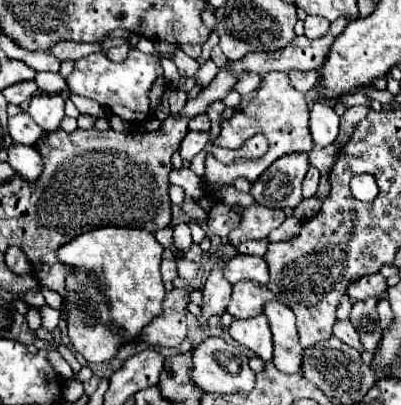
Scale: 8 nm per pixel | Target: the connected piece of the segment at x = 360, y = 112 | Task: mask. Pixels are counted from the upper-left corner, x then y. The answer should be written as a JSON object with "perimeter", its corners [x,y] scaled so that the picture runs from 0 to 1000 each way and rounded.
{"perimeter":[[[873,264],[858,274],[858,304],[873,304],[873,319],[888,314],[888,304],[918,284],[918,264]]]}

